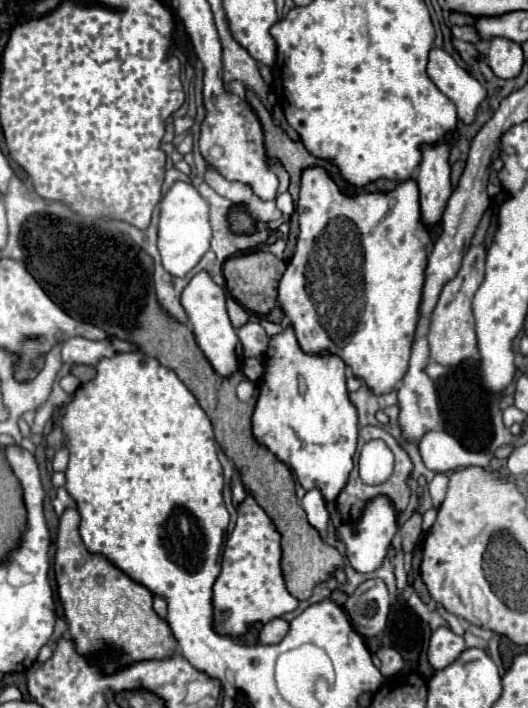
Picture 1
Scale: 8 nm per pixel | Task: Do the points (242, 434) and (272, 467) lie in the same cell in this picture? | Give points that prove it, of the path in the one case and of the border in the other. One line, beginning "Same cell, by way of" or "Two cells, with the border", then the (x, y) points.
Same cell, by way of (250, 458)

